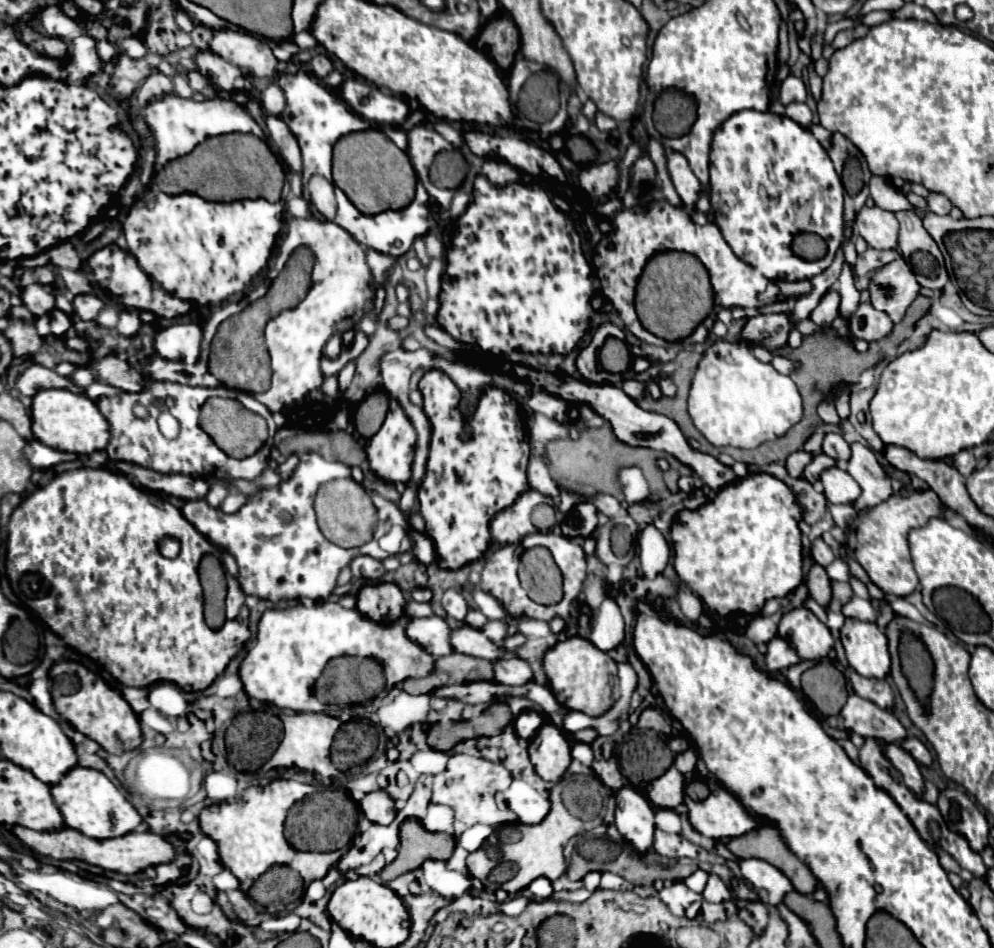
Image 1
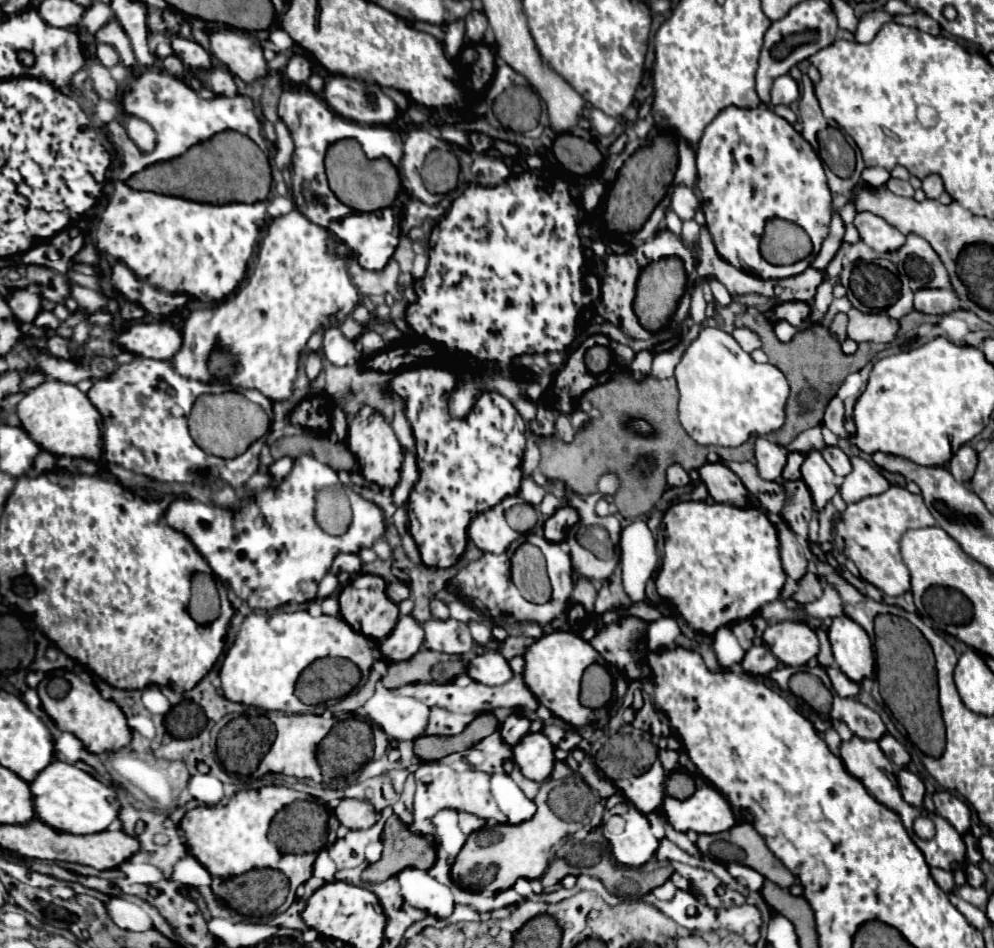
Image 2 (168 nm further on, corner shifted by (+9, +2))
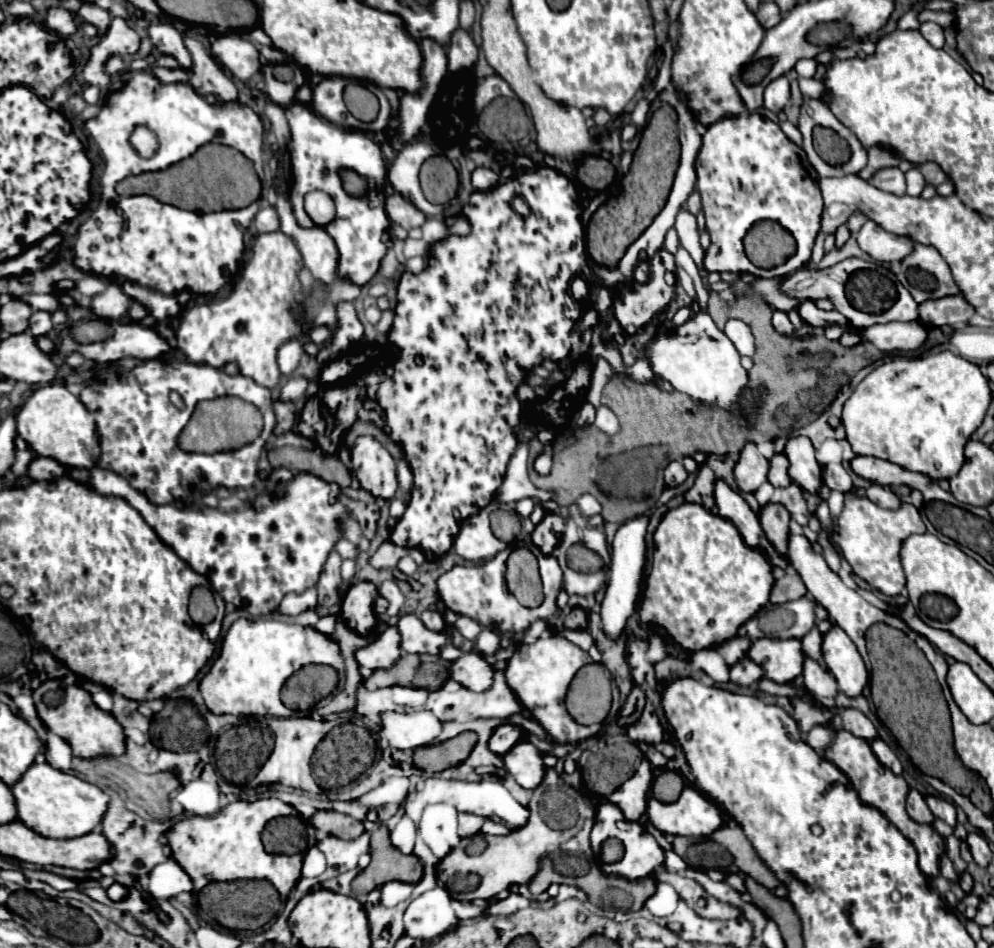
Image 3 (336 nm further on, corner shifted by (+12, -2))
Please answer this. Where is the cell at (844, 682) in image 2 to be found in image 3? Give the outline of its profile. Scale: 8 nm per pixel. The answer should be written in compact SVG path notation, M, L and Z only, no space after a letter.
M806 659L804 661L802 677L804 677L806 689L810 693L814 693L816 701L820 701L826 707L832 707L834 705L834 699L838 695L838 683L834 681L834 677L832 677L830 671L822 669L816 661Z

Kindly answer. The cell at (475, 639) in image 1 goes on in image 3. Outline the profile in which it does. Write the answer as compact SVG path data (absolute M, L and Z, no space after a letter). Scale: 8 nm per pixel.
M402 615L396 623L400 635L402 635L402 650L410 654L428 653L438 655L442 645L452 643L452 637L448 635L448 629L442 633L434 633L422 625L422 621L416 615Z

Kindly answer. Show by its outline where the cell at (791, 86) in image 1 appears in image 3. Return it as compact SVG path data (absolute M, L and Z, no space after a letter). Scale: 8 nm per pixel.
M778 77L774 79L766 91L764 91L764 107L778 113L784 109L784 105L790 99L790 83L786 77Z

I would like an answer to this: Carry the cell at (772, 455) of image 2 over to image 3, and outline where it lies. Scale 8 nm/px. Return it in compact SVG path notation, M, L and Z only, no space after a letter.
M746 443L734 467L734 477L738 487L742 491L754 493L762 483L768 481L768 471L770 471L770 461L758 451L754 443Z

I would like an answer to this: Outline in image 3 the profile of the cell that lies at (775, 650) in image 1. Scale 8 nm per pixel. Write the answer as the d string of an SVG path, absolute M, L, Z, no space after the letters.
M748 657L738 661L732 669L730 669L730 681L736 683L736 685L750 685L750 683L756 683L764 677L762 673L762 667L760 665L754 665L754 661L750 661Z

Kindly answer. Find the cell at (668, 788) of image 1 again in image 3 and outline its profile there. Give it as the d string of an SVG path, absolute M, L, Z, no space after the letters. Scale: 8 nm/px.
M644 759L636 769L636 773L612 795L608 795L608 801L618 805L628 821L638 821L646 813L646 801L648 801L652 779L654 777L652 777L650 761Z

